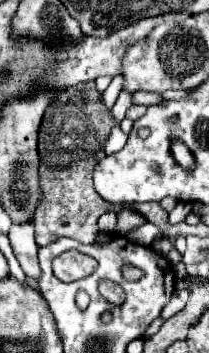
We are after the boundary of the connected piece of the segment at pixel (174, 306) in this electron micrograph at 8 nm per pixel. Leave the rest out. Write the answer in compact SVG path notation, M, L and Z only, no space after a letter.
M184 289L184 291L176 291L176 293L172 295L172 299L170 299L170 303L164 307L162 317L164 317L164 319L170 319L170 317L176 315L178 311L182 311L184 305L186 305L186 299L188 299L188 297L190 297L190 291L188 291L188 289Z

